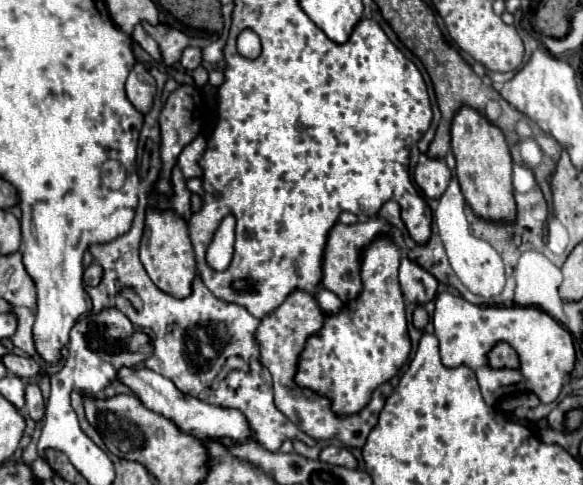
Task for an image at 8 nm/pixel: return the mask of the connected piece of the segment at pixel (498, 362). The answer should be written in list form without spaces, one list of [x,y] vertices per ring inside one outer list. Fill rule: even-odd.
[[[498,344],[488,354],[488,360],[494,368],[518,368],[518,356],[508,348],[508,344]]]

